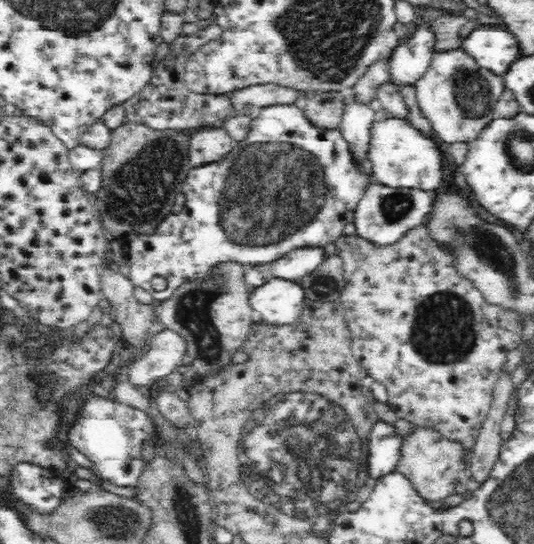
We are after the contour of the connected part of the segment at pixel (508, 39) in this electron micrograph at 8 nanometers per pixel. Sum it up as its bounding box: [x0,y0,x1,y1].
[459,26,517,75]

